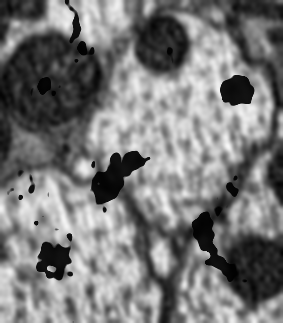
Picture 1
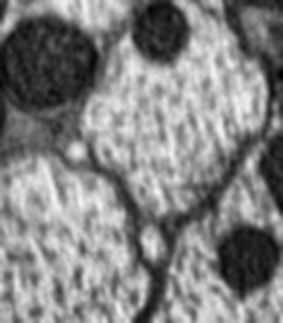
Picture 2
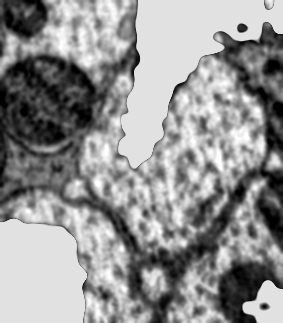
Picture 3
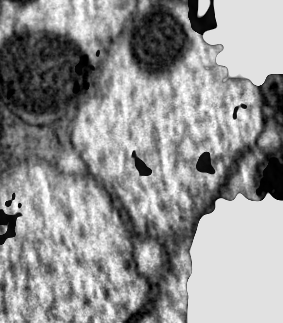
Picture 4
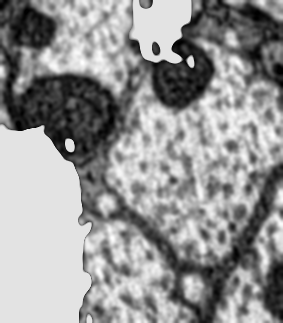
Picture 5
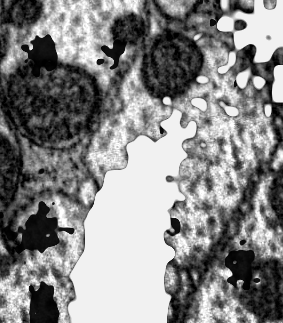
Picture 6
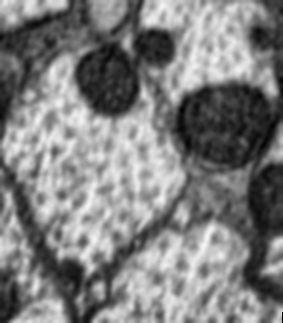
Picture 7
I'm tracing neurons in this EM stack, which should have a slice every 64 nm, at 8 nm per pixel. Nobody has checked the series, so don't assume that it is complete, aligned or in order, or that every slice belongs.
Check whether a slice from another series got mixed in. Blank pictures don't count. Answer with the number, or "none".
none

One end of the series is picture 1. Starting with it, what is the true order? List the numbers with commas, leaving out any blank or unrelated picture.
1, 2, 3, 4, 5, 6, 7

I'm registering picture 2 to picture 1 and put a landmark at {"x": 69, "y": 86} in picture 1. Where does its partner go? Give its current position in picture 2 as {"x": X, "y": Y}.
{"x": 64, "y": 66}

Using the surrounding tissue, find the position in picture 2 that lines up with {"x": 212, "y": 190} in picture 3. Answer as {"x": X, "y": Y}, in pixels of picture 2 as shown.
{"x": 213, "y": 158}

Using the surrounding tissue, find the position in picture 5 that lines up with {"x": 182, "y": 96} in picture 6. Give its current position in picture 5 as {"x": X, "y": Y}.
{"x": 196, "y": 108}

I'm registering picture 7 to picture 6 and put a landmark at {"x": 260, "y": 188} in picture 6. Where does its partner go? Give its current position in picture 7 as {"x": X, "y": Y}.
{"x": 11, "y": 194}

